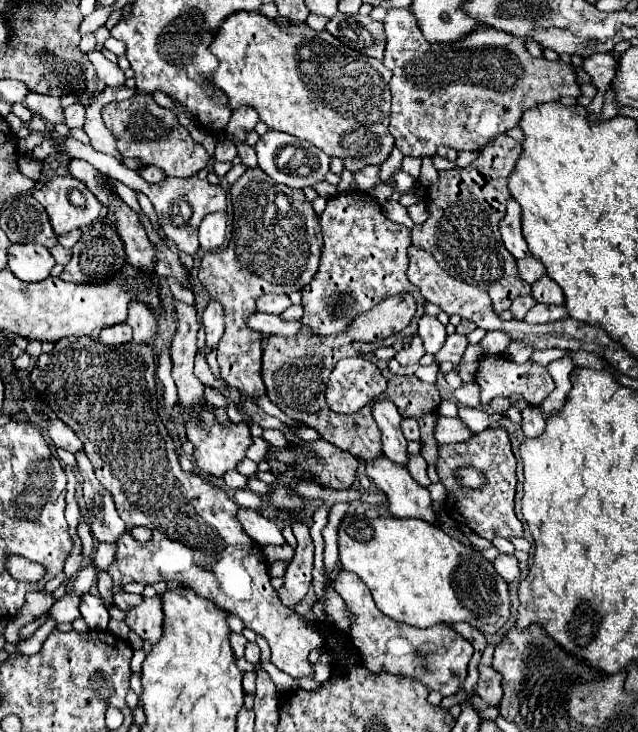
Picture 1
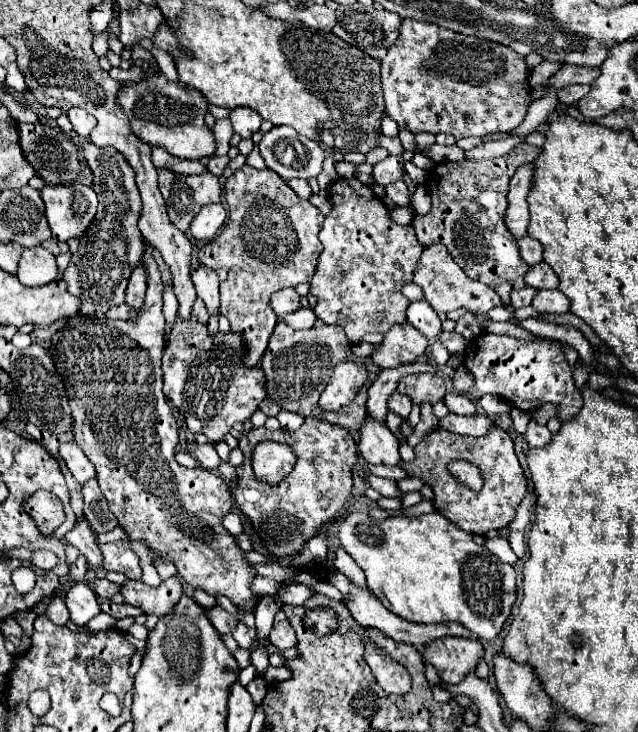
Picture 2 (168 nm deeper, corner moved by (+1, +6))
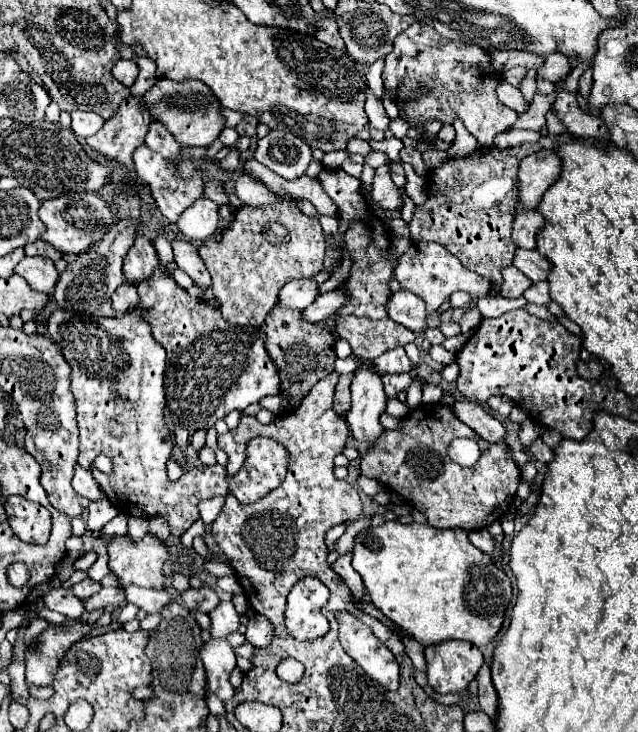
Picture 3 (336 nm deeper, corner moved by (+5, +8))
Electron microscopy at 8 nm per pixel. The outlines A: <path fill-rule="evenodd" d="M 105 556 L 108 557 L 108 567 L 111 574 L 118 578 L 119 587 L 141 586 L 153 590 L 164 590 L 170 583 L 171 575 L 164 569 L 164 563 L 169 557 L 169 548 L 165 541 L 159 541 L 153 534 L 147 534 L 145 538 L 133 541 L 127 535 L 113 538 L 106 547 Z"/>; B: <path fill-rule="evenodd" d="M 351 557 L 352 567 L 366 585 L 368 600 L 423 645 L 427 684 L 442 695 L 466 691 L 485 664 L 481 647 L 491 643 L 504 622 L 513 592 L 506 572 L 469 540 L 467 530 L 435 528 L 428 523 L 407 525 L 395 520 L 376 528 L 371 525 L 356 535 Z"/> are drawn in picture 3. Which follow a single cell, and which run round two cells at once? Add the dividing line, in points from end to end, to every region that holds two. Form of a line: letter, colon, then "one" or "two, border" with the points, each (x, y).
A: one
B: two, border (424, 647), (428, 644), (444, 640), (465, 640), (473, 643), (479, 649)

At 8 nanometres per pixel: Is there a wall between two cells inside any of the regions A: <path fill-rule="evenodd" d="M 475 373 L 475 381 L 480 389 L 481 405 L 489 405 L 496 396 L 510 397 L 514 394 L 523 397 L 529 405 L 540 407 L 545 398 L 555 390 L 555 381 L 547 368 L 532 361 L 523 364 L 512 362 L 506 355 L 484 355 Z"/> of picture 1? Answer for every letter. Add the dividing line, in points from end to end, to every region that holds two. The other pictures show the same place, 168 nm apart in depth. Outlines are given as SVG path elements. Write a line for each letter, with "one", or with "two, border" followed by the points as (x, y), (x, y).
A: one

